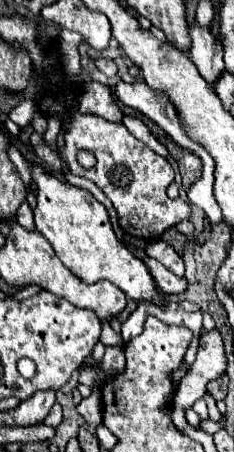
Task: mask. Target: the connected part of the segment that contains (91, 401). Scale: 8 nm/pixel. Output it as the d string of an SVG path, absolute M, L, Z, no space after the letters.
M93 389L91 395L77 405L77 411L81 413L81 417L85 419L85 423L91 431L97 429L101 425L101 393L97 389Z

